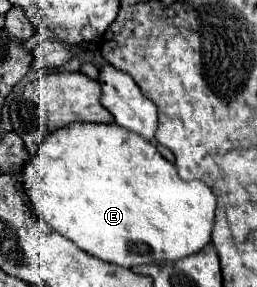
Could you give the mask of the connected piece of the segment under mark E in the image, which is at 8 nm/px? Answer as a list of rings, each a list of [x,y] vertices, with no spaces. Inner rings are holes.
[[[72,124],[54,130],[36,158],[24,166],[28,196],[42,220],[72,240],[84,252],[124,268],[140,264],[164,264],[200,252],[210,244],[214,226],[216,194],[202,180],[184,182],[174,164],[164,160],[158,150],[138,134],[116,124]]]

